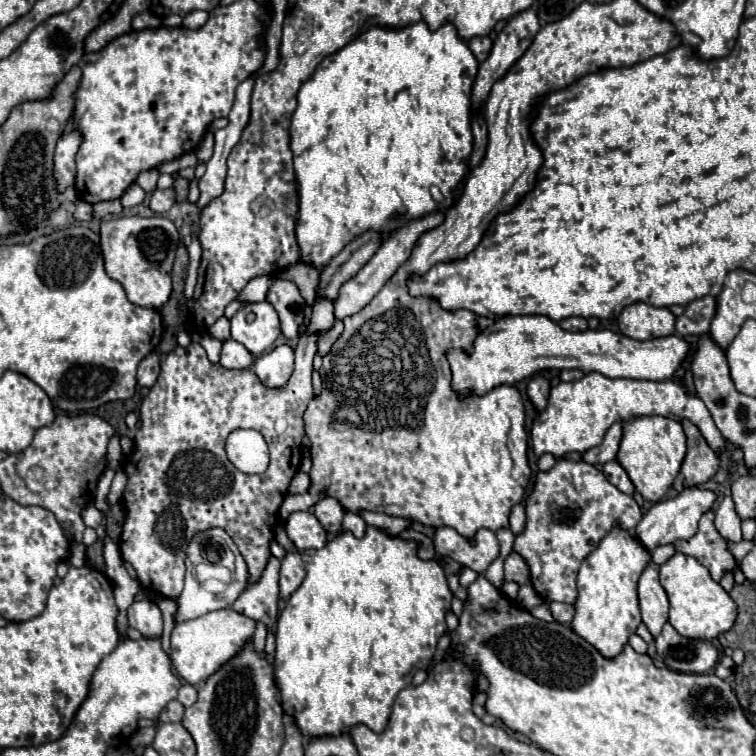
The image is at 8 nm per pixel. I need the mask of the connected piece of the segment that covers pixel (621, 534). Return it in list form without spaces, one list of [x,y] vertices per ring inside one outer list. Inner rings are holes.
[[[614,528],[600,546],[582,562],[578,572],[578,598],[572,630],[590,642],[604,658],[616,658],[636,632],[640,620],[636,584],[650,560],[650,554],[632,538],[632,534]]]

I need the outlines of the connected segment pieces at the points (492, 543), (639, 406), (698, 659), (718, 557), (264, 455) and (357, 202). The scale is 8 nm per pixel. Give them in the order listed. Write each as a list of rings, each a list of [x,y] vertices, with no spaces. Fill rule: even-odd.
[[[436,528],[432,536],[436,558],[452,558],[462,566],[482,574],[498,558],[498,540],[490,530],[478,530],[470,540],[462,538],[454,528]]]
[[[598,372],[586,374],[582,380],[574,382],[560,382],[550,390],[548,406],[538,412],[534,424],[532,424],[532,448],[534,454],[540,458],[542,454],[552,454],[556,458],[562,458],[570,452],[586,452],[594,446],[598,446],[606,434],[606,430],[614,422],[632,420],[638,416],[664,416],[664,418],[678,418],[690,420],[706,438],[708,446],[720,456],[726,450],[726,440],[716,428],[712,414],[708,414],[708,408],[700,398],[688,396],[686,390],[672,382],[648,382],[648,380],[624,380],[624,378],[606,378]]]
[[[668,622],[656,638],[656,652],[670,670],[678,672],[702,674],[710,670],[718,660],[718,652],[714,658],[714,646],[710,642],[688,640],[680,636]]]
[[[708,510],[700,518],[700,528],[690,540],[674,542],[676,552],[694,556],[702,566],[710,570],[710,576],[720,582],[726,572],[734,572],[740,562],[728,548],[728,540],[720,536],[714,526],[714,510]]]
[[[234,430],[226,439],[228,459],[245,474],[261,474],[269,465],[269,449],[256,430]]]
[[[416,22],[404,28],[386,28],[386,26],[372,26],[356,40],[340,48],[338,52],[324,58],[324,62],[316,68],[316,74],[300,88],[298,92],[298,106],[290,118],[290,148],[294,154],[294,170],[296,180],[300,186],[300,218],[296,226],[296,240],[300,246],[302,260],[316,268],[328,264],[332,256],[336,256],[352,238],[370,230],[378,232],[394,232],[402,224],[430,214],[434,210],[446,210],[452,206],[452,190],[468,176],[468,158],[472,152],[472,130],[470,130],[470,94],[472,84],[478,74],[478,60],[474,58],[472,50],[468,48],[466,40],[462,40],[456,32],[454,24],[444,24],[438,30],[430,30],[426,22]],[[430,186],[438,186],[444,202],[436,202],[430,196]]]

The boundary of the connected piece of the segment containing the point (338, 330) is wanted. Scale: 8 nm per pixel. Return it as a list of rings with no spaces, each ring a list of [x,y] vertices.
[[[336,320],[334,322],[334,328],[326,334],[326,336],[322,336],[320,338],[320,350],[318,350],[318,354],[324,358],[328,352],[330,352],[330,348],[332,348],[332,344],[340,338],[340,334],[342,334],[342,330],[344,330],[344,324],[342,324],[342,320]]]

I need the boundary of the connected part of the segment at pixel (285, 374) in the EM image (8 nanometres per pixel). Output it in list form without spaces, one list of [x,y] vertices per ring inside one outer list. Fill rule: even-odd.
[[[278,346],[272,352],[260,356],[252,370],[264,386],[274,390],[284,388],[294,370],[294,352],[290,346]]]

